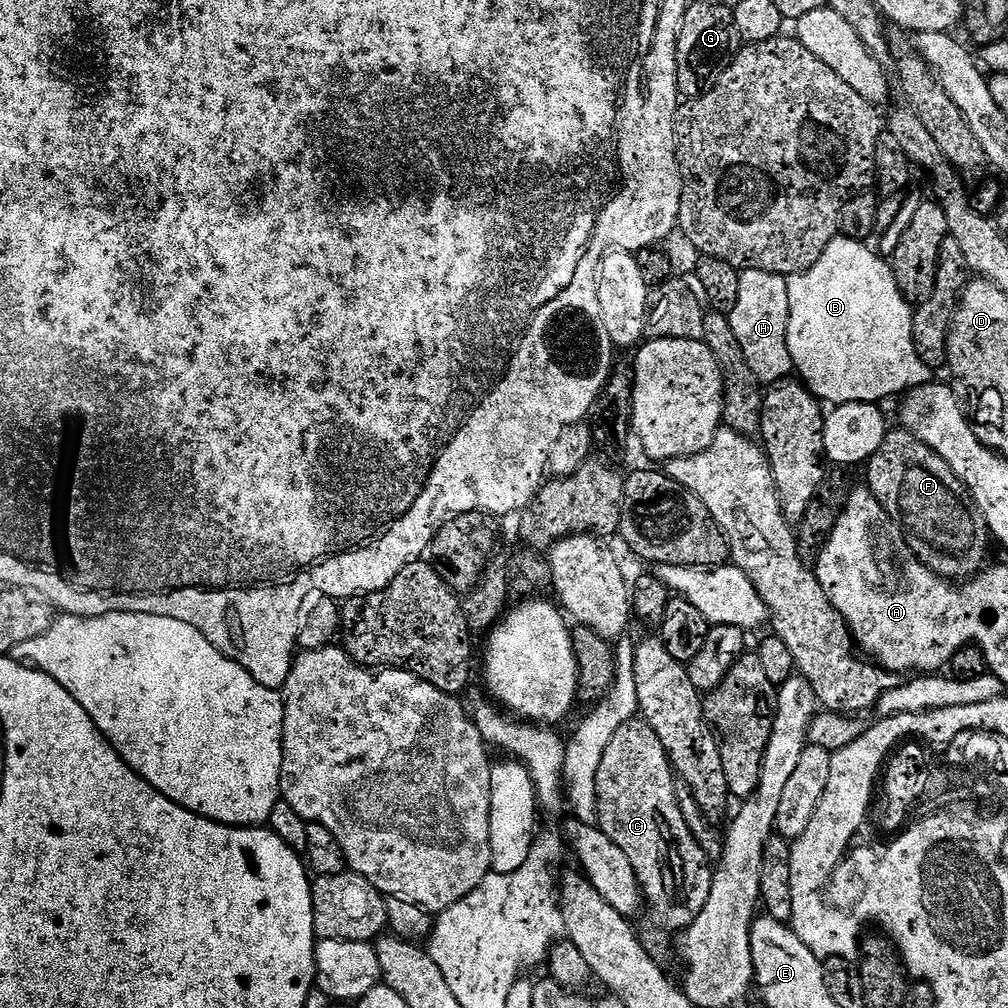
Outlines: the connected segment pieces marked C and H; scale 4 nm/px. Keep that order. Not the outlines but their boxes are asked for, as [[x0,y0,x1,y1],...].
[[598,718,714,934],[728,269,793,385]]

